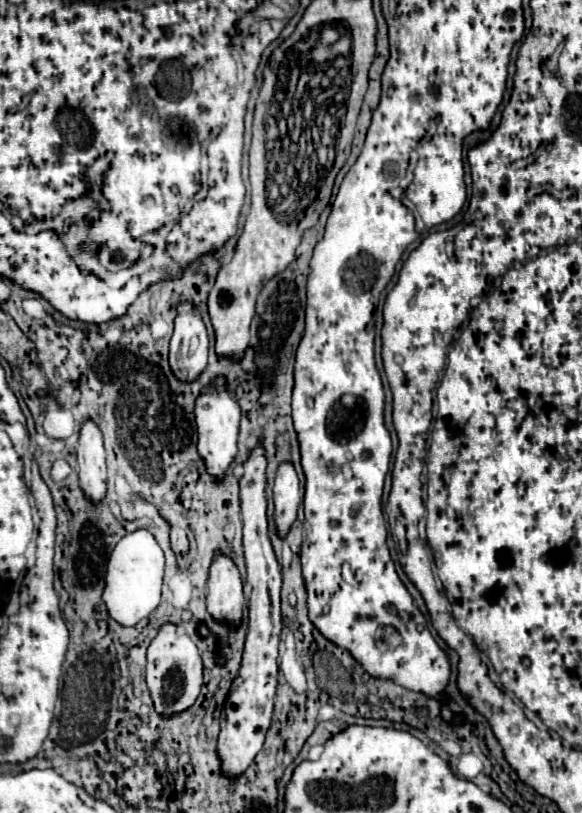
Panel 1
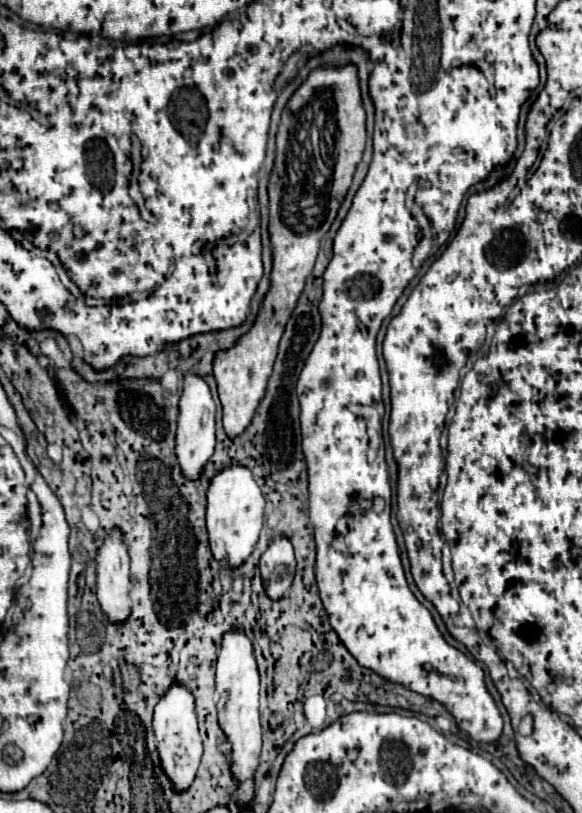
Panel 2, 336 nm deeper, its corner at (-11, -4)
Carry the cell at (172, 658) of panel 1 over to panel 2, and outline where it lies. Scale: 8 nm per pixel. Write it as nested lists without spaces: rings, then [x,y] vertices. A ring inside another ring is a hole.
[[[173,684],[165,692],[161,702],[155,706],[153,732],[155,732],[157,752],[159,752],[159,762],[163,766],[163,772],[167,774],[167,778],[171,778],[171,784],[175,786],[175,794],[181,794],[193,784],[203,754],[203,742],[199,736],[197,716],[195,716],[195,700],[185,686]]]

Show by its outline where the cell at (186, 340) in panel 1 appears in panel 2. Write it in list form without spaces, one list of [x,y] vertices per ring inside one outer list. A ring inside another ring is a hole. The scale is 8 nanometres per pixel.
[[[195,374],[185,376],[185,388],[179,402],[179,422],[175,436],[175,456],[185,478],[201,478],[205,464],[211,460],[215,448],[215,402],[209,386]]]

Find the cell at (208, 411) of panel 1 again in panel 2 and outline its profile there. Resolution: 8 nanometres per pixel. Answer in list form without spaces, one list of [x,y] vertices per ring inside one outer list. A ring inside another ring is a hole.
[[[231,466],[211,480],[205,518],[209,548],[215,560],[227,560],[231,568],[239,568],[253,554],[263,526],[263,504],[265,498],[249,468]]]

